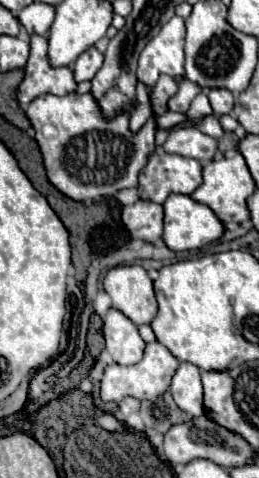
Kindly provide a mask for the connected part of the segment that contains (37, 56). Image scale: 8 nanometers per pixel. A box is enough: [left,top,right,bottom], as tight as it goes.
[16,34,76,110]

